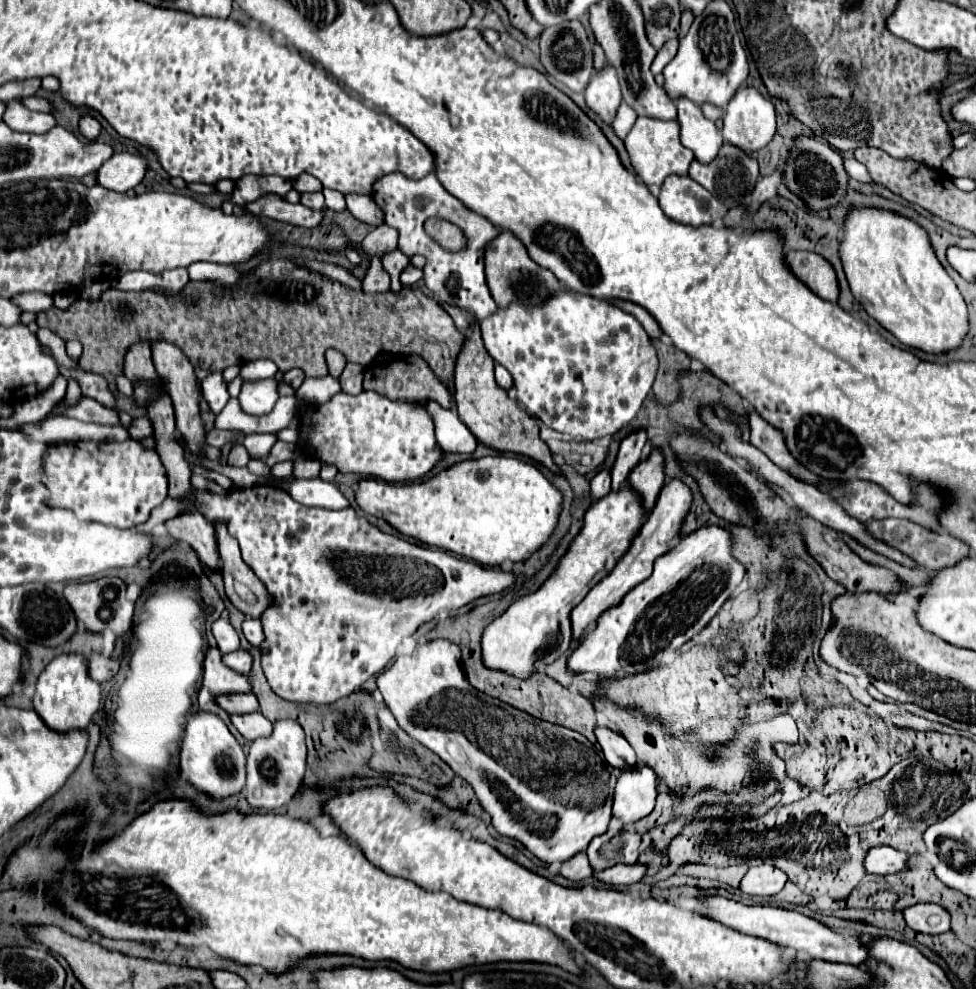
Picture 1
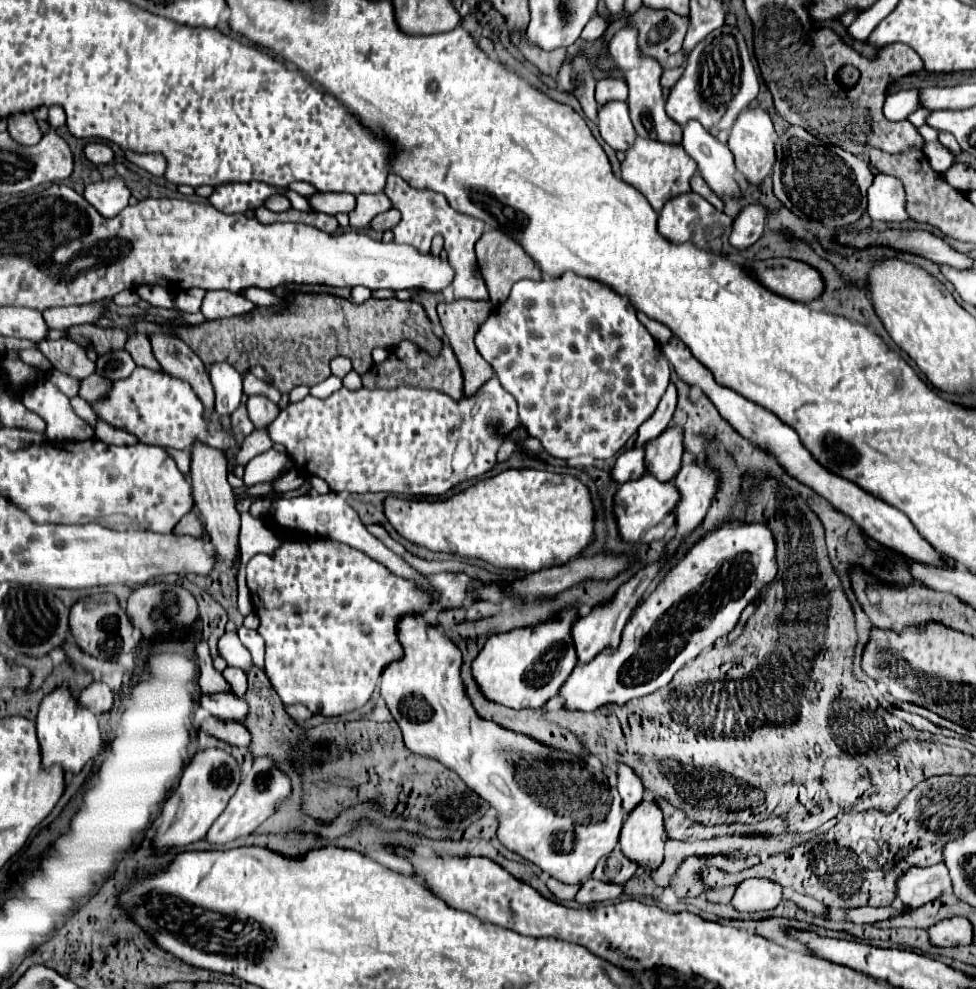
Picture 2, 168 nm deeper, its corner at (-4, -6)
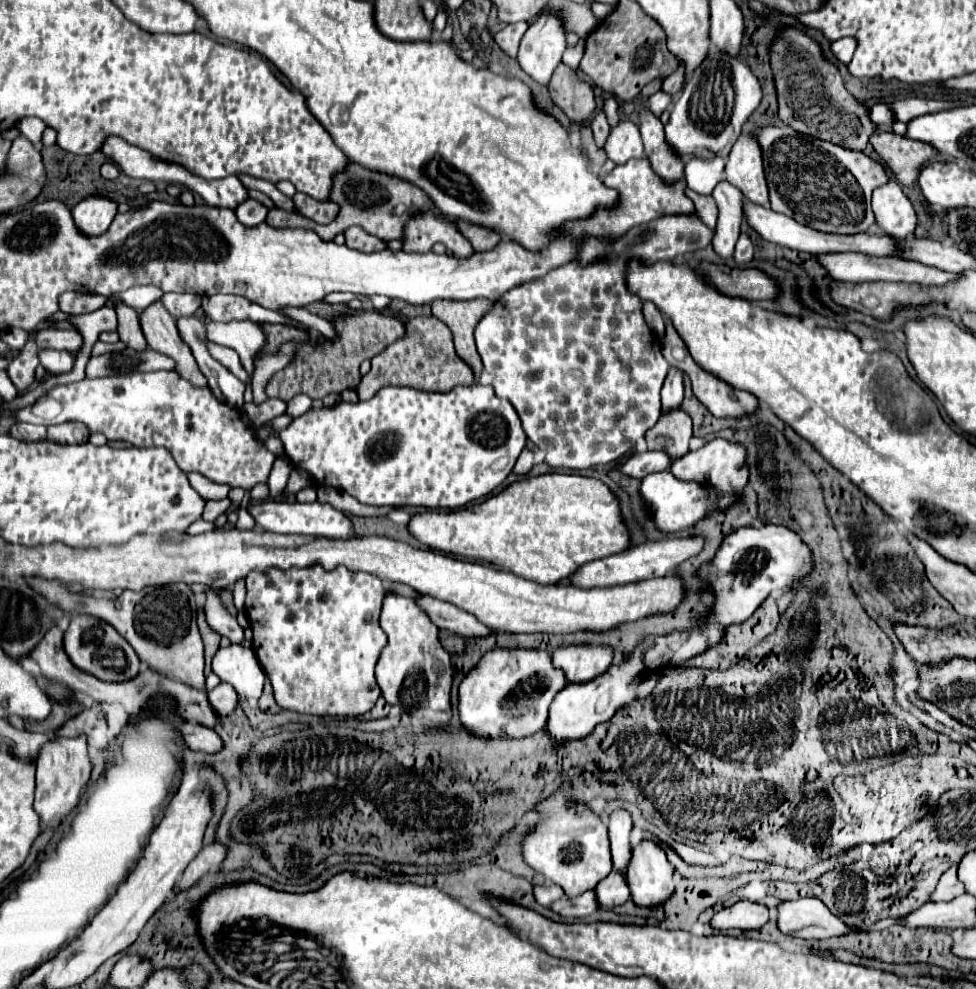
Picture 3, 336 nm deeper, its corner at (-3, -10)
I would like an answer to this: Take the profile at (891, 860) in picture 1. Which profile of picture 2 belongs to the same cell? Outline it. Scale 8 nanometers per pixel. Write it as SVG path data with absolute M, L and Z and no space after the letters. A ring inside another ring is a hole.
M944 863L926 869L912 867L898 879L898 899L908 907L920 907L938 901L946 891L952 891L952 883Z

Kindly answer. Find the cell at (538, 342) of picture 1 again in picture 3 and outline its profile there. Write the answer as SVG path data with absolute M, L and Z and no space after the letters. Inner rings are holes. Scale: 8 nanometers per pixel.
M695 213L693 215L663 215L663 217L657 217L657 219L649 221L649 223L637 225L629 233L621 235L621 239L611 245L611 251L609 251L609 255L603 261L597 261L597 263L593 263L589 267L581 267L581 265L577 265L577 261L569 261L569 263L565 263L561 267L551 269L541 279L533 279L529 283L513 287L479 321L479 325L475 327L475 343L477 343L479 355L483 357L485 371L493 377L491 385L495 389L495 395L501 397L501 399L511 401L511 405L515 407L515 411L517 411L517 415L521 419L525 435L545 453L545 463L549 463L551 467L587 469L587 467L593 467L593 465L599 465L599 463L619 461L623 455L629 455L635 449L635 441L639 437L643 437L645 431L651 429L657 423L657 419L661 417L659 391L661 391L665 375L669 371L669 363L661 355L661 343L659 343L659 339L653 339L653 333L645 325L645 319L641 315L643 301L637 295L631 295L627 291L627 285L625 285L625 265L627 265L627 259L631 259L631 257L639 257L645 263L653 263L653 261L661 261L661 259L675 259L677 255L685 255L685 253L691 253L691 251L707 247L711 243L713 235L715 235L715 229L707 227Z

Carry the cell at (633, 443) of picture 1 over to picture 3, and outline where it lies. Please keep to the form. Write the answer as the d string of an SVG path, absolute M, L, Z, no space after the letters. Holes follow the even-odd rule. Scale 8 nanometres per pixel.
M671 369L663 383L663 389L661 389L663 413L675 411L681 405L681 399L683 399L683 373L677 369Z

